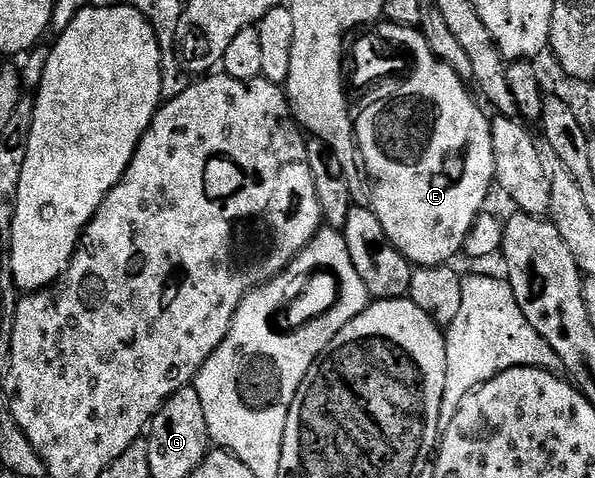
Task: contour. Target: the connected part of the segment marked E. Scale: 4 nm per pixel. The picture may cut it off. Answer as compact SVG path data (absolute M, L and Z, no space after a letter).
M381 23L380 30L385 37L407 43L407 49L417 53L419 65L409 89L401 93L400 99L369 109L362 117L355 145L358 150L361 148L359 157L364 172L369 172L371 208L379 223L383 223L387 239L391 239L391 243L410 263L417 267L443 265L452 262L452 257L462 252L472 225L486 208L489 188L494 188L493 127L490 118L485 118L484 111L477 106L478 98L471 92L470 86L455 75L447 63L440 61L431 47L427 47L427 39L420 28Z

